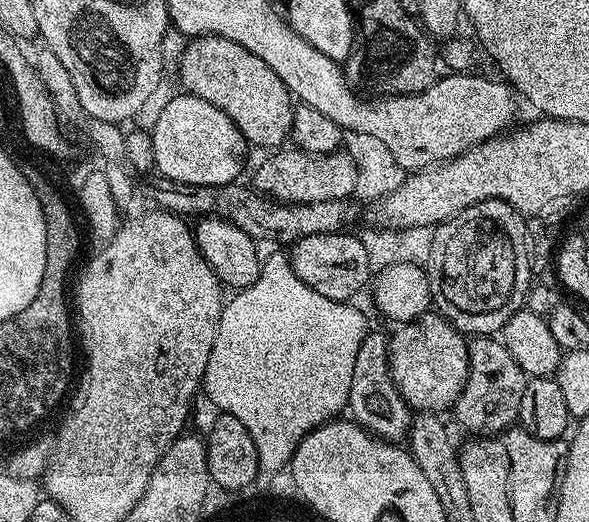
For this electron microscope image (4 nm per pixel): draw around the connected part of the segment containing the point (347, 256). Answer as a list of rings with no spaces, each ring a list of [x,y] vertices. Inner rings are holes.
[[[347,231],[331,232],[330,234],[310,234],[310,238],[297,240],[290,248],[290,259],[294,274],[306,282],[318,294],[325,298],[351,301],[364,288],[368,280],[368,272],[373,271],[370,258],[366,254],[366,246],[359,235],[348,236]]]

